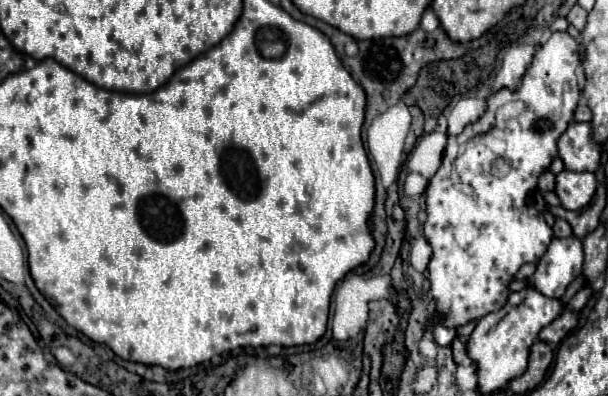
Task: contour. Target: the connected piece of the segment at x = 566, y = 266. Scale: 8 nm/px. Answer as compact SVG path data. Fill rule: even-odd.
M569 236L563 240L553 240L539 260L535 274L529 278L533 286L549 296L561 298L565 288L581 274L583 270L583 244L577 236Z

